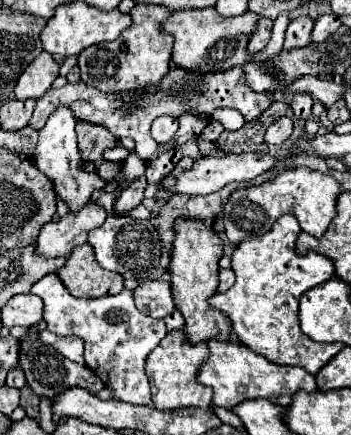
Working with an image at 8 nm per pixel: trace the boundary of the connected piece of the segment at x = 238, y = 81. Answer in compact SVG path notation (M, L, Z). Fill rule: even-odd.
M174 67L166 73L166 77L152 87L134 89L134 91L120 91L120 93L102 93L96 87L86 85L84 81L78 83L66 83L62 89L50 89L44 97L36 101L34 115L30 119L32 129L42 129L44 121L56 109L58 105L70 105L76 113L76 119L90 121L96 125L106 125L116 139L132 137L136 141L134 153L144 159L146 155L146 133L150 131L150 125L160 115L172 115L180 117L182 113L196 113L198 117L210 119L210 115L216 109L232 107L238 109L246 119L254 119L260 113L264 113L270 103L274 101L274 93L256 93L248 87L246 75L240 67L228 69L228 71L214 71L214 73L202 73L202 71L188 71L182 67Z

